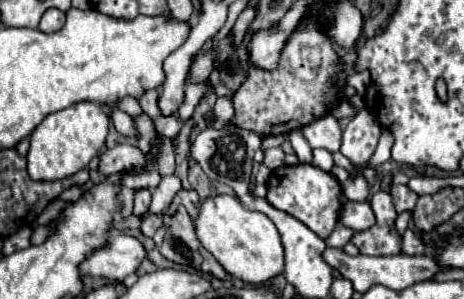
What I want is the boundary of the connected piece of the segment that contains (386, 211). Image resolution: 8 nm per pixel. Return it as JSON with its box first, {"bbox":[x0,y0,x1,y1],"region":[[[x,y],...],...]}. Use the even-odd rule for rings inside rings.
{"bbox":[351,192,401,256],"region":[[[377,192],[369,200],[375,214],[375,224],[365,232],[355,232],[351,242],[361,254],[369,256],[395,256],[401,252],[401,234],[395,230],[397,212],[389,192]]]}

